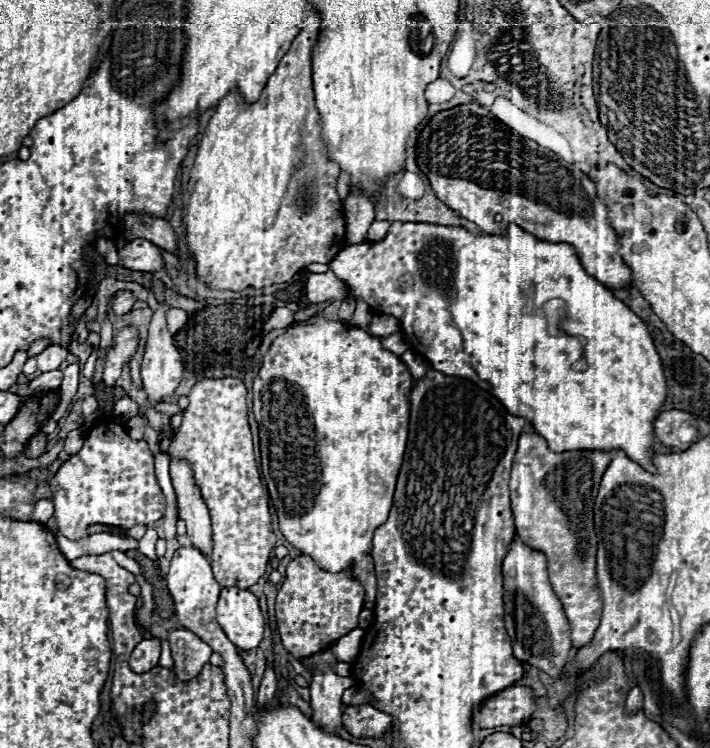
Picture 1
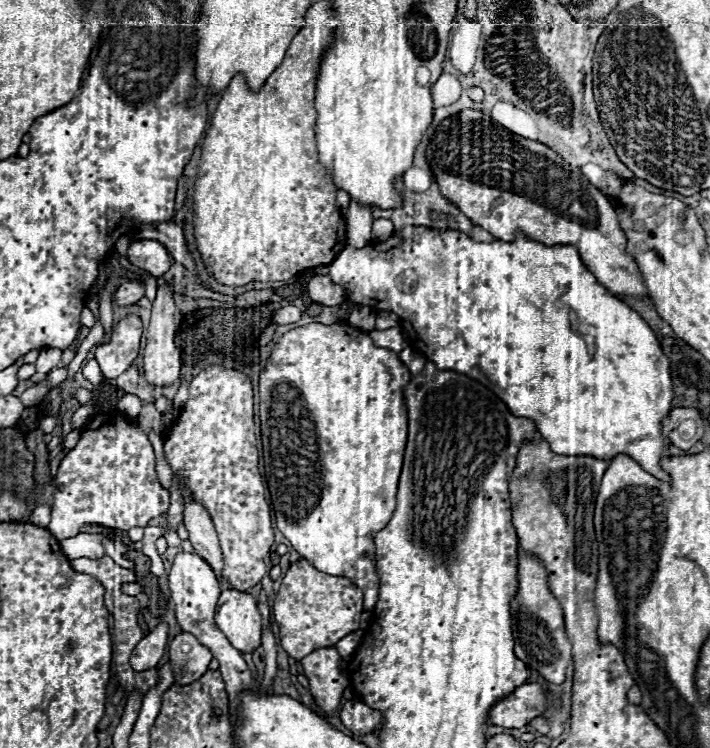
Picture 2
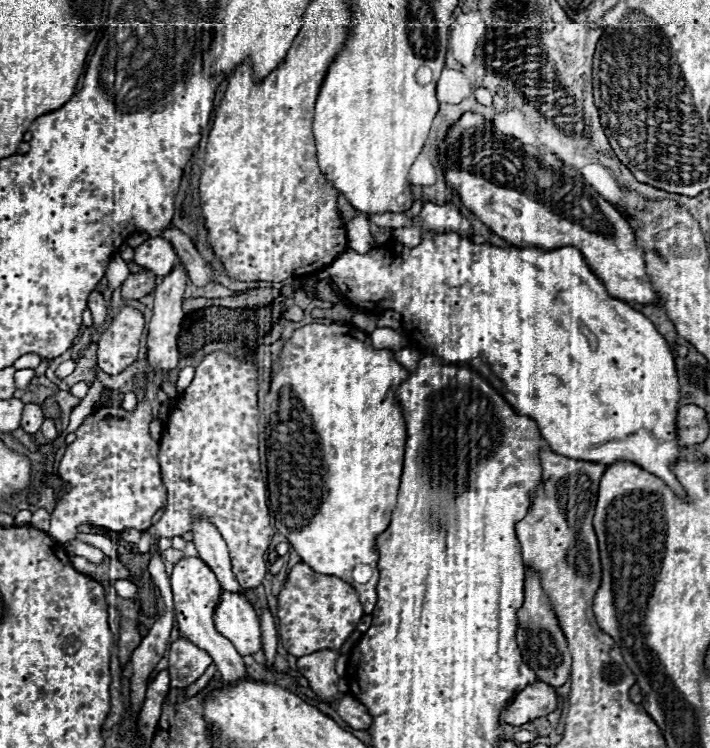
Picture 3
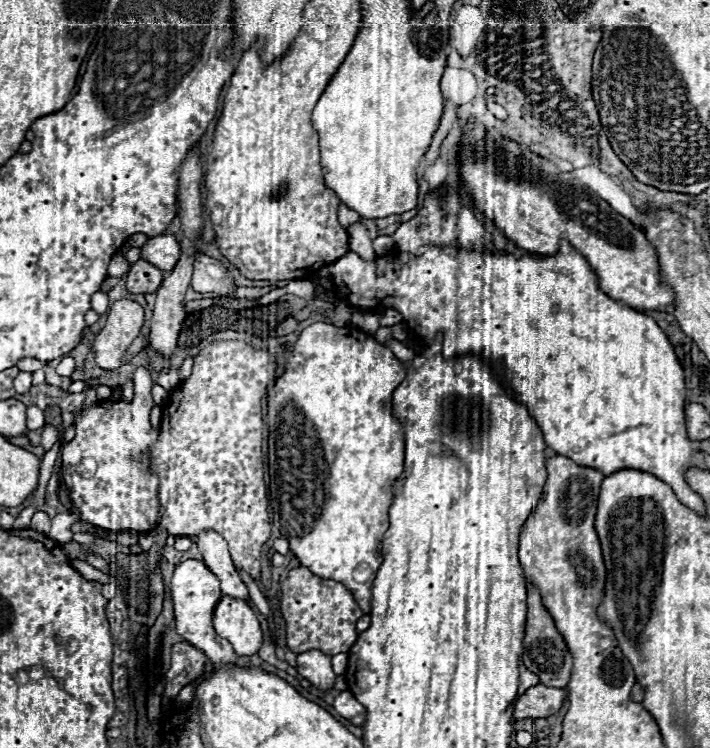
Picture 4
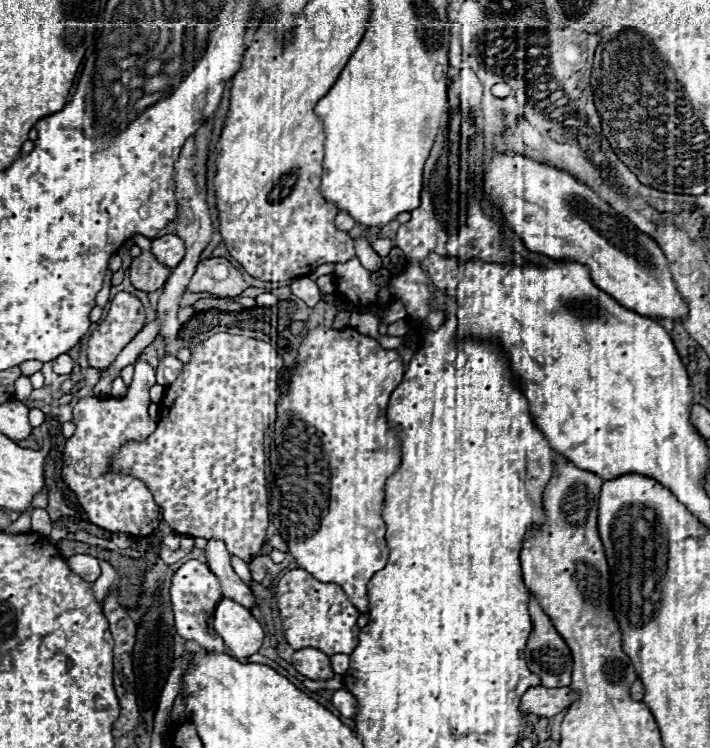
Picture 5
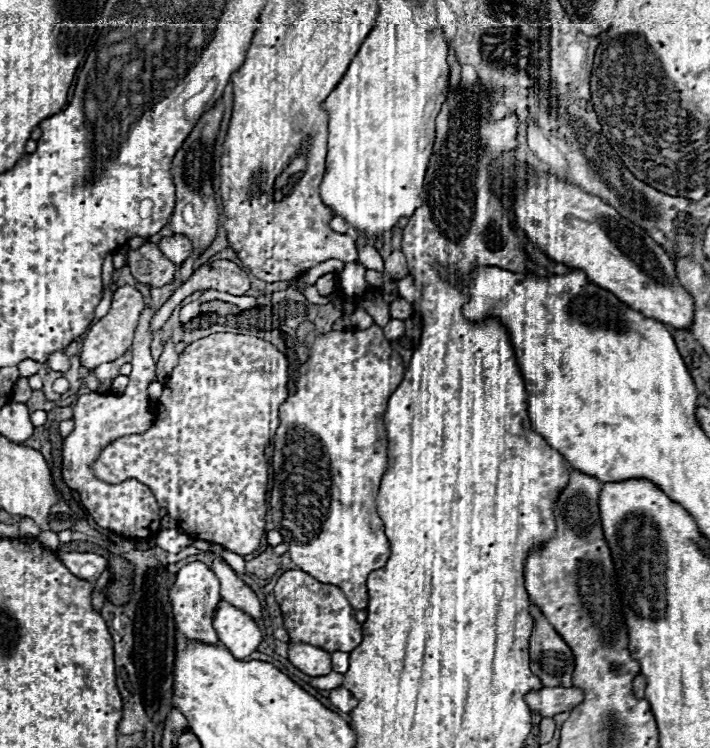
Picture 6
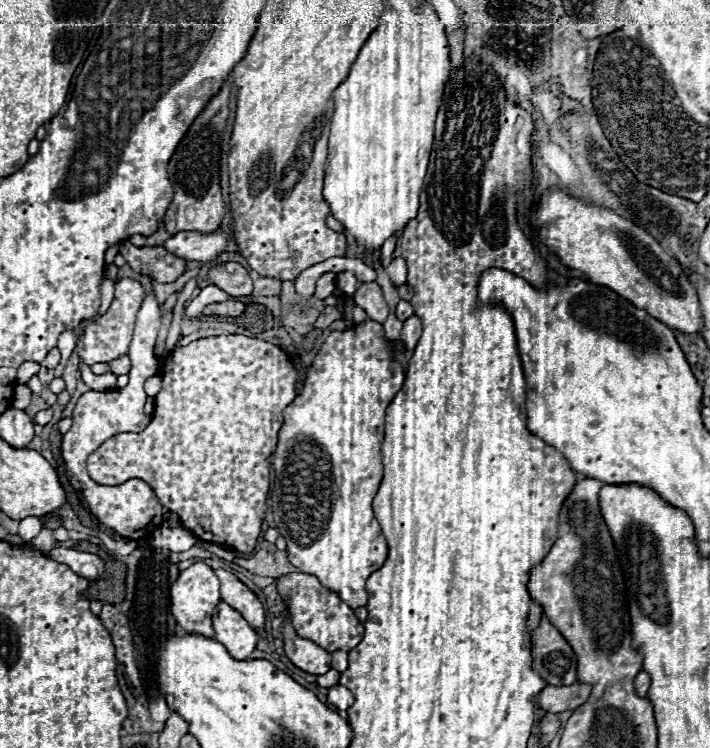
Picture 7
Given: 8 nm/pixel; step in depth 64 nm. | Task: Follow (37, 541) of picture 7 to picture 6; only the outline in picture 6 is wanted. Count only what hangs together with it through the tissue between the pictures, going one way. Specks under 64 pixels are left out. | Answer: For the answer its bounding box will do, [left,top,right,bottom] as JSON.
[36,530,60,550]

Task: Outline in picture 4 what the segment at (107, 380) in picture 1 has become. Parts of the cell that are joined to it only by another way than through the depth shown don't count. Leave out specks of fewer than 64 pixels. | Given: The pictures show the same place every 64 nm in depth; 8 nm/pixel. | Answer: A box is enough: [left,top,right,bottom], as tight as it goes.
[92,298,144,370]

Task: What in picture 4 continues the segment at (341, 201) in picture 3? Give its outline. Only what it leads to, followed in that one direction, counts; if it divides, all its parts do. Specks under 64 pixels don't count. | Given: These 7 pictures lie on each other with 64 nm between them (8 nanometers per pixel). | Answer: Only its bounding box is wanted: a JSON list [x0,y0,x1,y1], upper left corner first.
[338,204,360,228]

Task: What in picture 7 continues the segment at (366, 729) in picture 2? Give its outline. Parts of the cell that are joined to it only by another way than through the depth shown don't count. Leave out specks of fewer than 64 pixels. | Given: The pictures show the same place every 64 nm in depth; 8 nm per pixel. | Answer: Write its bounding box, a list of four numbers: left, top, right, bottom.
[328,686,354,710]

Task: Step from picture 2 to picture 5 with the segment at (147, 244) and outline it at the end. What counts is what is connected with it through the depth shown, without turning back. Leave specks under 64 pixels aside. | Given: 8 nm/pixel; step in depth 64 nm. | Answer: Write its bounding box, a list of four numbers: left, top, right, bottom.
[152,234,186,268]

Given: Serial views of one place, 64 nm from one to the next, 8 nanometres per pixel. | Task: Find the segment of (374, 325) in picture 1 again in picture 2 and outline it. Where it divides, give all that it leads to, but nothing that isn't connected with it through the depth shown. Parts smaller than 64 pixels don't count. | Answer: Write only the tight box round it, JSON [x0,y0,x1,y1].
[376,312,400,330]

